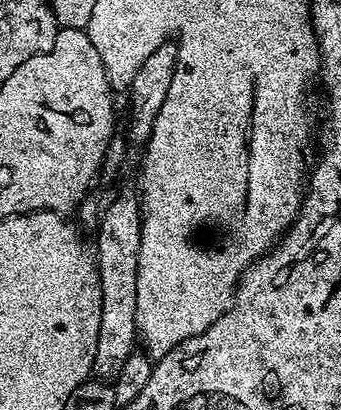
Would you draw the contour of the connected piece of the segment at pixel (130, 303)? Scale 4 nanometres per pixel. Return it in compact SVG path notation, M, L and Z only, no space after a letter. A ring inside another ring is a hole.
M131 186L121 187L119 195L108 206L106 203L97 223L98 230L99 239L93 242L93 250L97 255L99 287L103 299L101 300L101 328L97 332L97 348L91 372L98 381L111 384L121 372L125 360L129 360L129 356L137 346L135 317L137 316L137 272L139 271L139 253L141 252L141 198L136 187L135 190Z

